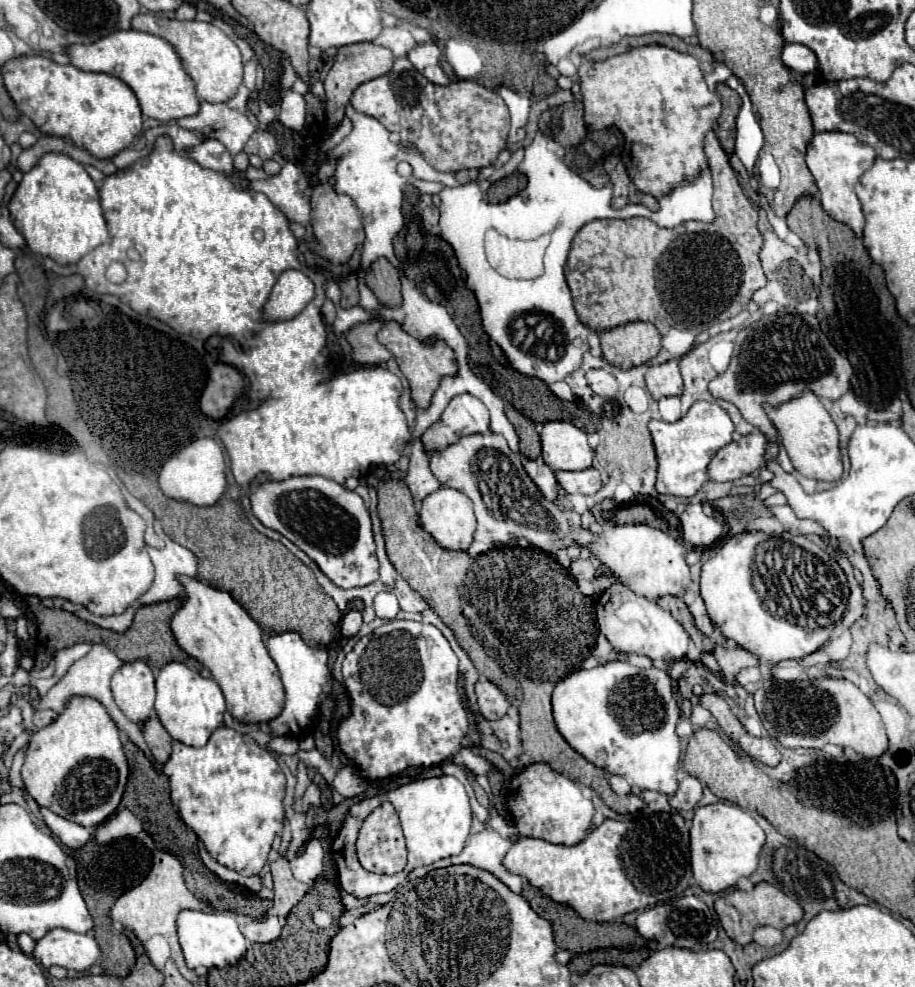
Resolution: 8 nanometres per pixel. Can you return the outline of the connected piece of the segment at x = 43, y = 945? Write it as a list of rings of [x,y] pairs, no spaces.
[[[52,929],[46,937],[36,941],[32,957],[42,967],[60,965],[70,971],[86,971],[98,957],[100,949],[92,935],[80,935],[66,929]]]

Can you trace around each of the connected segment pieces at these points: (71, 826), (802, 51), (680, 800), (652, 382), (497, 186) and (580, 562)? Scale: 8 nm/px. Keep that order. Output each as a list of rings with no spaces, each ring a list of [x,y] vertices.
[[[40,807],[40,815],[44,817],[44,823],[50,827],[52,835],[70,849],[78,849],[90,839],[90,831],[86,827],[68,821],[68,819],[52,813],[50,809]]]
[[[796,43],[784,45],[782,61],[786,67],[790,67],[796,73],[812,73],[818,65],[816,55],[812,51],[808,51],[806,45],[796,45]]]
[[[682,777],[678,783],[678,789],[672,797],[668,797],[670,805],[676,811],[690,811],[698,805],[698,801],[702,799],[702,783],[696,777]]]
[[[678,359],[666,361],[662,365],[650,365],[646,371],[646,387],[654,399],[680,395],[682,377],[678,371]]]
[[[514,173],[510,177],[506,177],[506,179],[500,179],[500,181],[492,183],[485,199],[492,204],[504,203],[506,199],[514,197],[524,187],[526,187],[526,177],[522,173]]]
[[[578,557],[570,565],[570,573],[574,579],[594,579],[596,577],[596,567],[590,563],[590,559]]]

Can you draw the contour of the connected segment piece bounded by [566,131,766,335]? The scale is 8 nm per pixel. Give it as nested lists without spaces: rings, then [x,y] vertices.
[[[714,131],[706,135],[704,153],[714,179],[712,205],[716,211],[716,219],[712,223],[688,221],[674,229],[664,229],[644,217],[602,219],[586,223],[576,233],[566,263],[566,281],[574,297],[576,313],[584,325],[594,331],[604,331],[630,321],[650,321],[664,335],[668,329],[678,327],[682,323],[682,329],[700,333],[708,329],[710,323],[734,317],[744,311],[752,293],[766,285],[766,275],[758,259],[758,251],[762,247],[762,235],[756,229],[758,213],[742,193],[736,175],[728,163],[728,155],[720,147]]]

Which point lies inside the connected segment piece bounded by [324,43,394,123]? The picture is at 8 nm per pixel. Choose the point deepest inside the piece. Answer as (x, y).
(355, 64)

